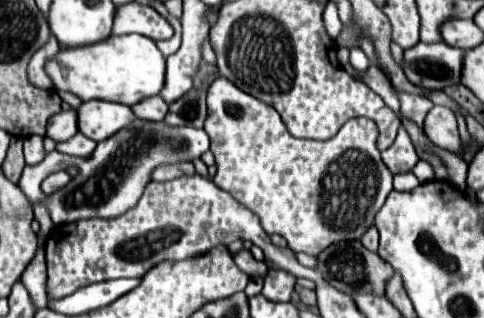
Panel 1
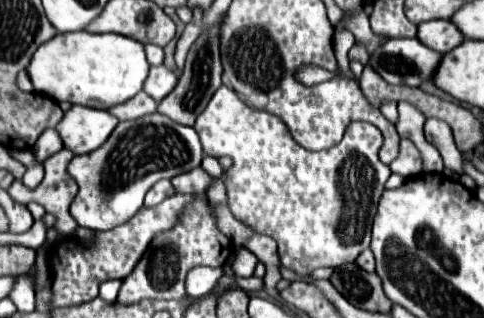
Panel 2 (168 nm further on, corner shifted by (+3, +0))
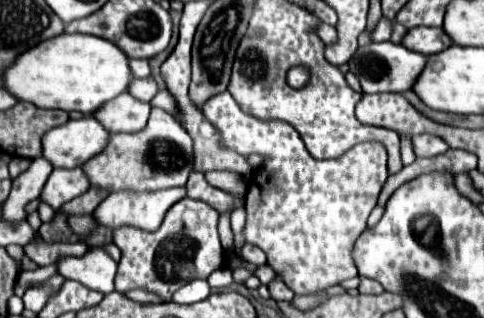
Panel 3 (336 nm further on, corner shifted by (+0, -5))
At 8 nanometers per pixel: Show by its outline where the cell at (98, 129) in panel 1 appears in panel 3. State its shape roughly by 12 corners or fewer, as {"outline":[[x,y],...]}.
{"outline":[[88,115],[50,129],[44,157],[80,167],[102,153],[110,133]]}

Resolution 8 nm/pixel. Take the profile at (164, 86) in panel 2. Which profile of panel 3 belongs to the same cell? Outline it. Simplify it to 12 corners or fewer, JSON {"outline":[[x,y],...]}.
{"outline":[[152,77],[134,79],[130,95],[152,101],[158,93],[158,83]]}

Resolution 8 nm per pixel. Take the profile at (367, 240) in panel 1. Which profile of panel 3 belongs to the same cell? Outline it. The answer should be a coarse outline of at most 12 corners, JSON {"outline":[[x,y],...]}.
{"outline":[[360,275],[360,293],[382,293],[384,287]]}

